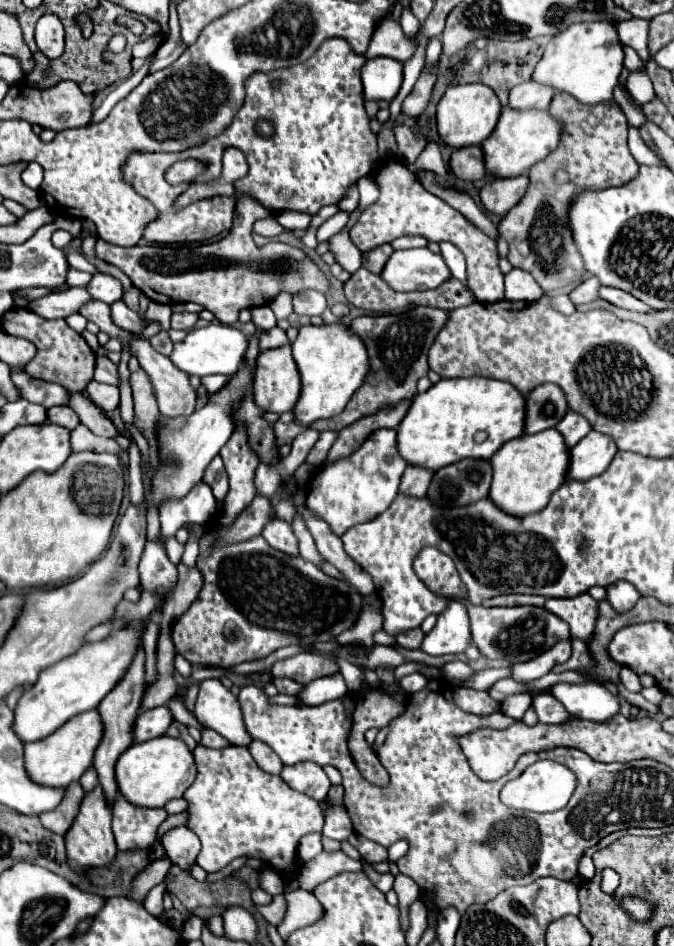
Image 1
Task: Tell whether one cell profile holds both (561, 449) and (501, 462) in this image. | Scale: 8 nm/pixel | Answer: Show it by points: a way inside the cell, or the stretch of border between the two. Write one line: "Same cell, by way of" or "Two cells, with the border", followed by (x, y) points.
Same cell, by way of (508, 461)

